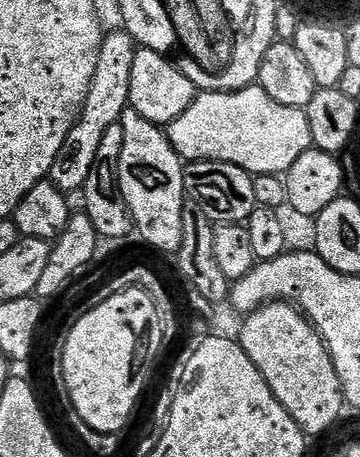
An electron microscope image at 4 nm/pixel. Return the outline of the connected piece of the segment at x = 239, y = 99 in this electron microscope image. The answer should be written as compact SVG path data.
M258 84L246 86L244 90L212 90L196 93L193 104L177 116L171 125L166 127L167 138L173 144L184 163L189 162L224 162L237 164L252 176L261 174L286 175L289 167L306 150L312 149L311 129L306 109L289 108L277 104Z

